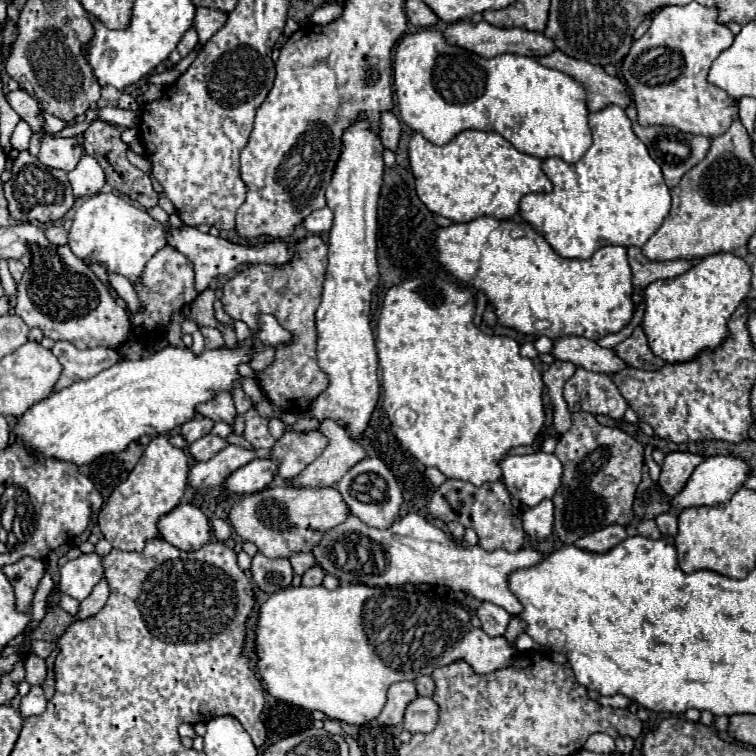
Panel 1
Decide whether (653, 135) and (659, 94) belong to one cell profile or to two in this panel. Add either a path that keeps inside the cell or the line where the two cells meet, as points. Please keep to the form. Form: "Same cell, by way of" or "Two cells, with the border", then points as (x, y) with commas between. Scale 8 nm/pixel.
Two cells, with the border (632, 104), (636, 107), (638, 122), (642, 126), (671, 126), (674, 128), (679, 128), (682, 132), (707, 136), (711, 139)

